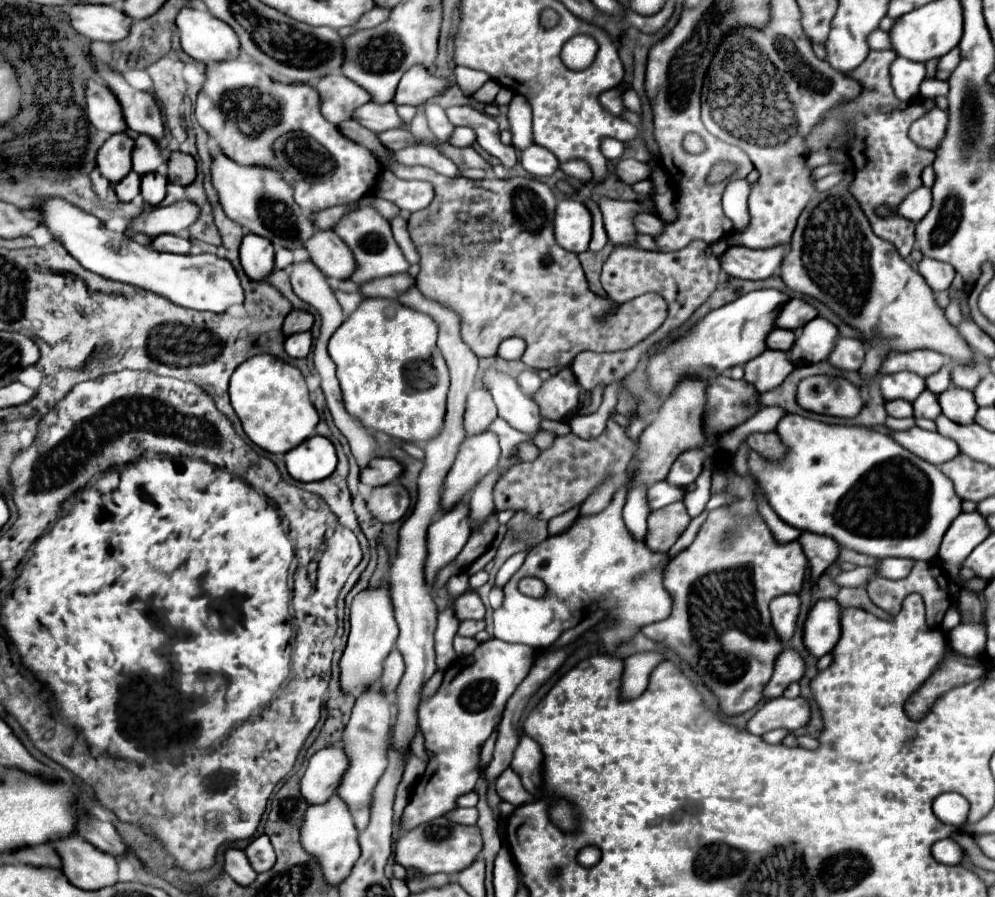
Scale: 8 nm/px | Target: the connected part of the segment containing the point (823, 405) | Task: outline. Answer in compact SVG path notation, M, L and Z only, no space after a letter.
M832 375L806 377L798 385L798 405L806 411L852 419L864 407L862 393L848 379Z

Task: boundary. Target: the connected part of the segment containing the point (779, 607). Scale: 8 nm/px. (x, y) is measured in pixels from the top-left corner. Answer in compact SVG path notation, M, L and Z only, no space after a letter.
M788 593L788 595L780 595L772 599L770 613L772 613L772 625L776 627L780 639L784 643L790 643L796 631L796 621L800 613L800 597Z

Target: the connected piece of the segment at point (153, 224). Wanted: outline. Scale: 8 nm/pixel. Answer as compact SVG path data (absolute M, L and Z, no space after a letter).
M176 201L168 207L154 207L144 217L134 217L128 223L128 229L132 233L142 233L148 237L158 237L164 233L172 235L184 235L188 227L196 221L198 207L188 201Z

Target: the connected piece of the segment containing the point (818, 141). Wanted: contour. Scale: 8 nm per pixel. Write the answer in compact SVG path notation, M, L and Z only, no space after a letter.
M870 51L866 61L852 71L852 79L860 81L864 91L858 99L836 107L830 117L812 131L812 135L808 135L808 149L810 151L820 151L828 147L828 141L832 141L834 137L842 135L848 131L848 125L854 125L854 135L856 139L852 141L852 145L848 147L848 155L852 157L854 163L854 181L848 187L848 191L854 195L854 199L858 201L860 209L864 211L864 215L868 217L872 231L884 239L890 241L900 255L910 255L912 245L914 245L914 221L908 221L904 217L898 215L890 215L886 219L878 217L874 213L874 207L878 205L898 205L908 193L912 193L914 189L918 189L922 185L920 181L920 173L926 165L932 163L932 159L936 157L934 151L922 149L918 147L910 137L908 137L908 129L910 125L924 115L924 111L928 111L930 107L934 107L932 99L920 99L920 101L900 101L896 99L892 87L890 87L890 65L896 59L896 51Z

